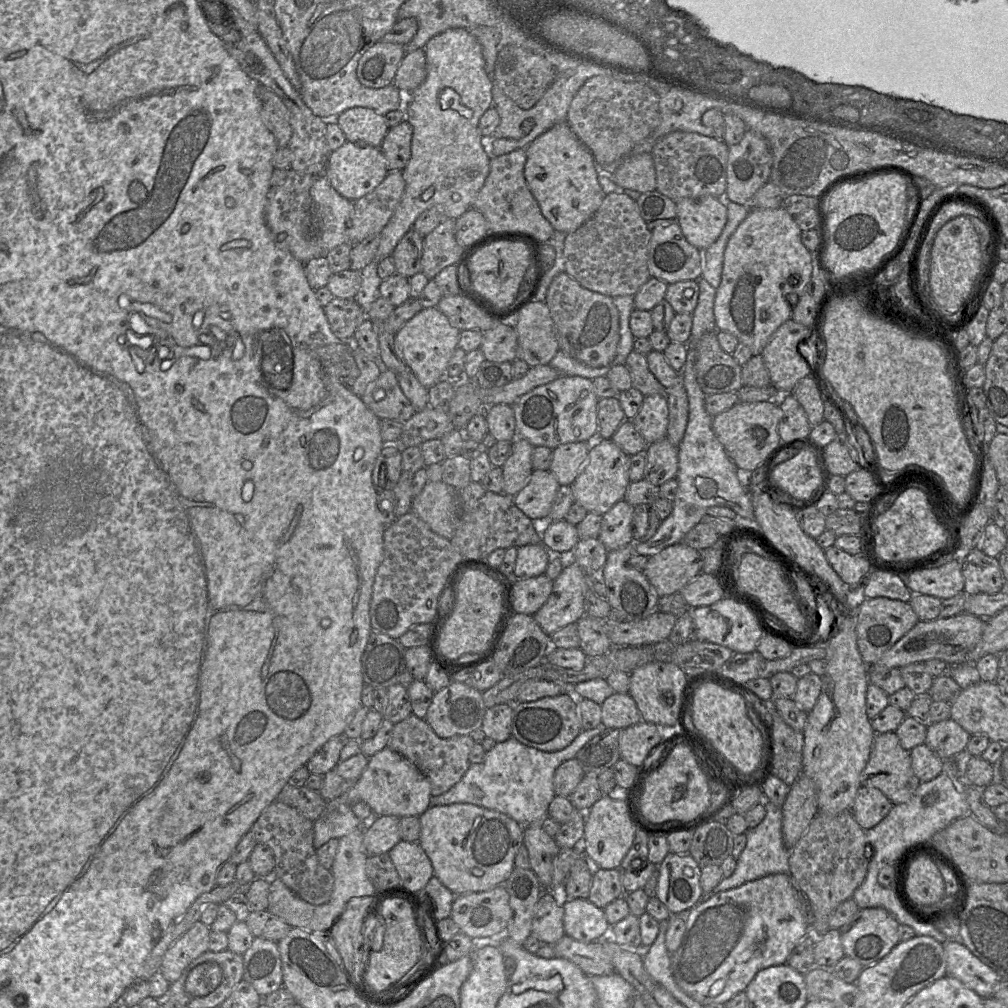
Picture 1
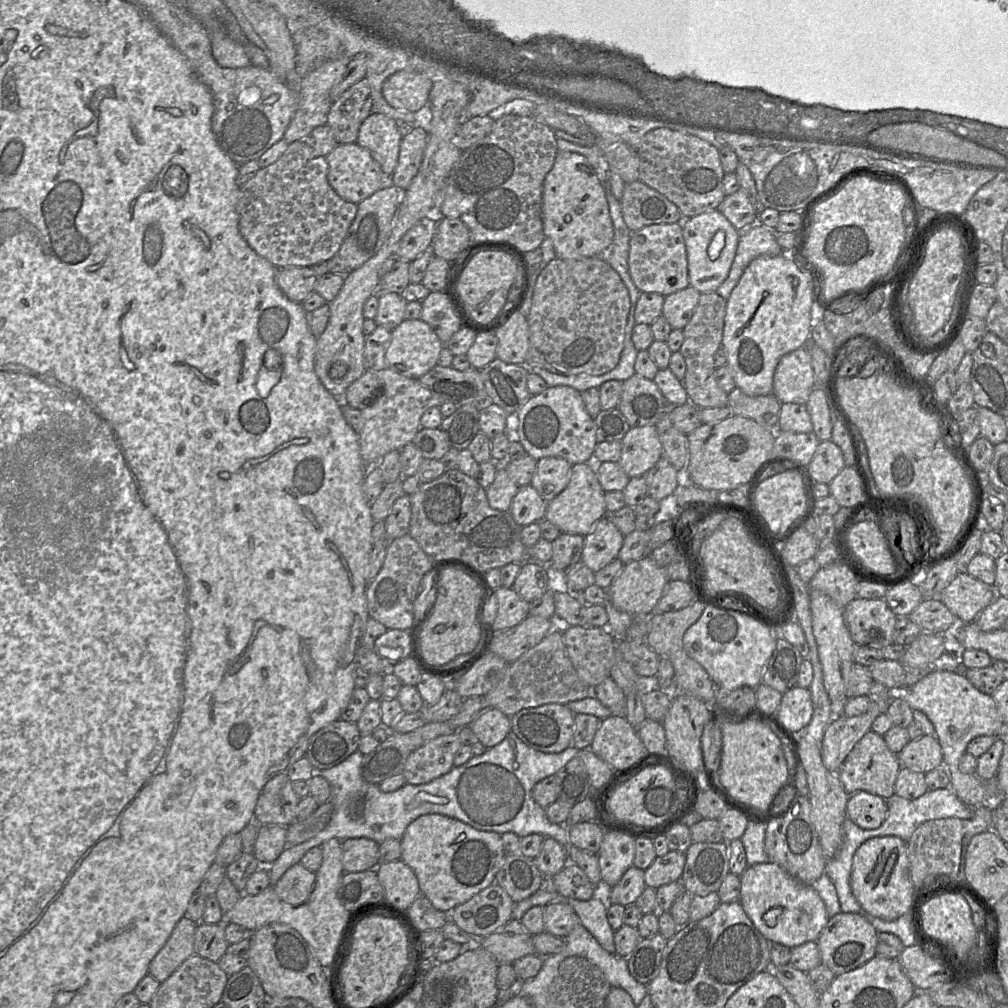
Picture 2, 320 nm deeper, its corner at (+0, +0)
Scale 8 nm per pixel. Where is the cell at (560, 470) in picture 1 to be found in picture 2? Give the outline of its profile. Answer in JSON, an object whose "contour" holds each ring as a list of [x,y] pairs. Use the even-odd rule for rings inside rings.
{"contour":[[[541,458],[537,460],[536,470],[530,485],[546,502],[549,502],[568,485],[571,468],[572,465],[563,458]]]}

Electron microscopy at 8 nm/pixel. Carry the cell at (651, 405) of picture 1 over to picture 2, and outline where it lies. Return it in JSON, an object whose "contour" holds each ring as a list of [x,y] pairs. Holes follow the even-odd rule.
{"contour":[[[656,425],[631,427],[621,440],[621,443],[621,456],[617,463],[630,478],[645,474],[663,455],[663,448]]]}

